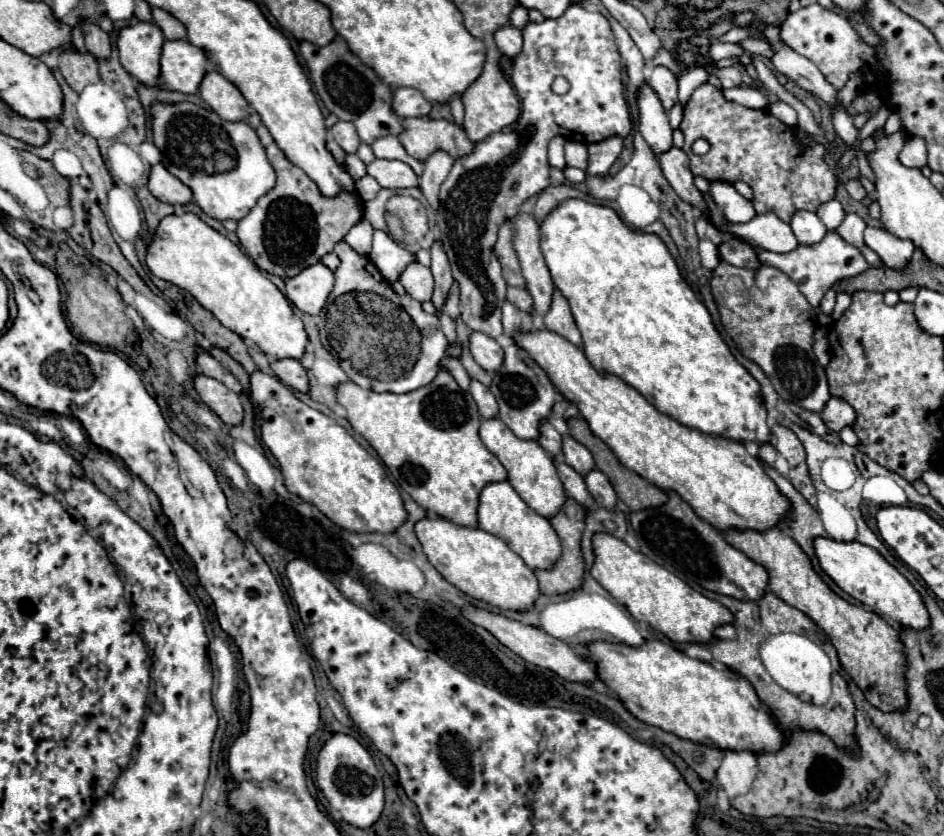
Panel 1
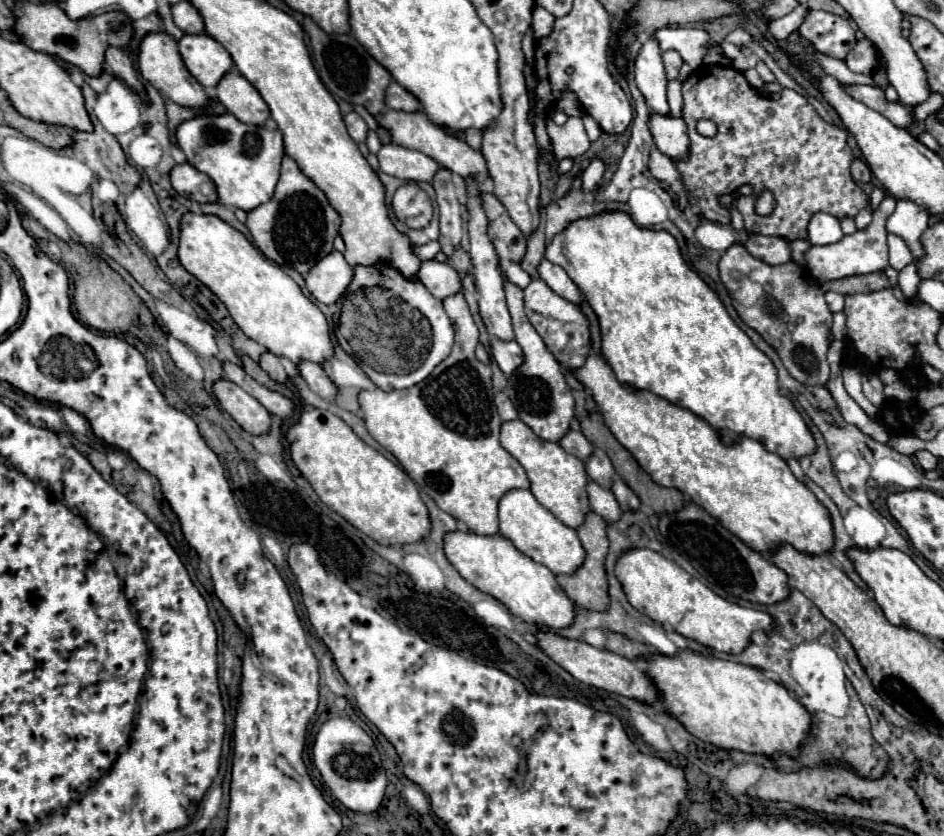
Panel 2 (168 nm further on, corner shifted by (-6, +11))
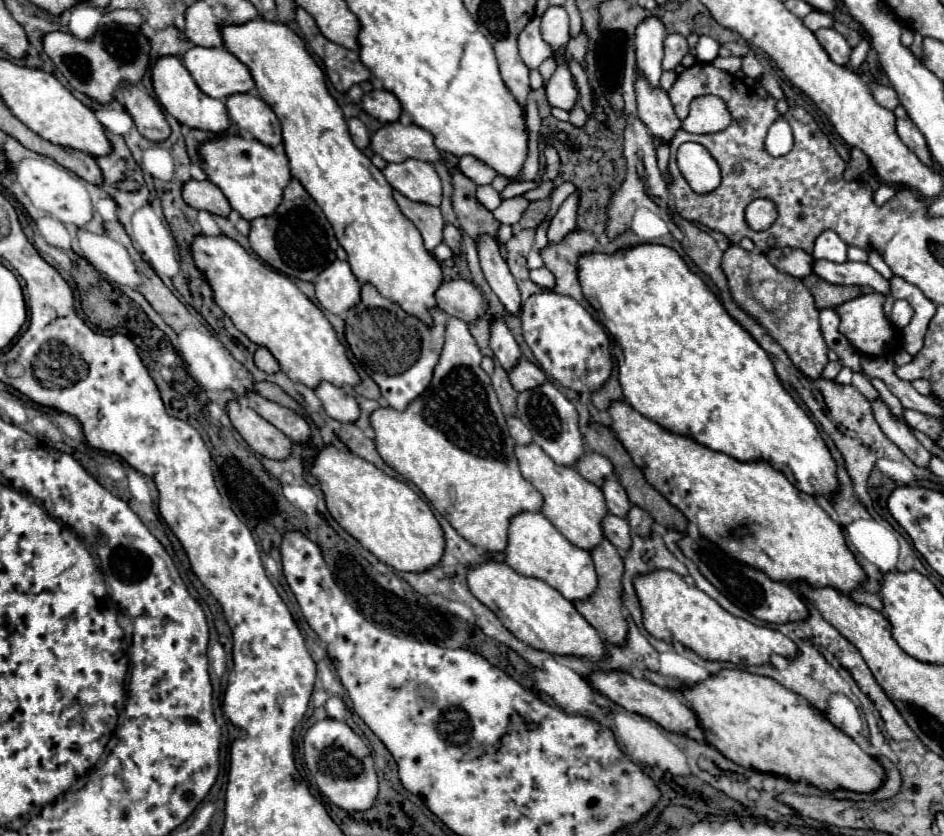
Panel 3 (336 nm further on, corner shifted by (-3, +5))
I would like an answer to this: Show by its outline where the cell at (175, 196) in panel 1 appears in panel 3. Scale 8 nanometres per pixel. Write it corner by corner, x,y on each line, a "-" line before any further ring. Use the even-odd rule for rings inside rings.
189,179
183,183
181,195
183,195
183,201
193,209
203,209
221,217
227,217
231,213
227,197
211,181

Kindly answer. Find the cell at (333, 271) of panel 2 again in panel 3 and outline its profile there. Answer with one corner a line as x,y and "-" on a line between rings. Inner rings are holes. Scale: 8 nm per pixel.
333,261
313,281
317,301
331,313
345,313
359,303
361,283
355,279
347,261

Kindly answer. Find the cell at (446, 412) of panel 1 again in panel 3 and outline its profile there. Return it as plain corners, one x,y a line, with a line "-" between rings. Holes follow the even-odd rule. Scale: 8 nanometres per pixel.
451,317
447,323
447,335
443,353
435,367
433,379
423,395
419,395
405,411
391,407
379,407
371,413
371,427
375,431
375,445
383,461
393,467
405,481
417,485
427,501
465,537
471,545
489,553
499,553
507,545
509,519
519,511
539,511
543,505
541,493
523,479
517,459
513,455
515,439
509,435
505,415
493,391
489,375
481,369
481,351
469,333
465,321

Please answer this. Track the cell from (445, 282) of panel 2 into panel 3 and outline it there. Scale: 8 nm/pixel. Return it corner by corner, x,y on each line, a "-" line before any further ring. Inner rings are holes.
465,279
443,281
435,291
435,301
437,307
443,309
449,317
463,319
465,323
475,321
477,315
485,311
485,303
479,289

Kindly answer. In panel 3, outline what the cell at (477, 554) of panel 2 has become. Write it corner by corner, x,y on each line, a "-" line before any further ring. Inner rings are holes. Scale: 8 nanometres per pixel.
487,559
479,565
467,567
467,585
469,591
483,605
487,605
501,619
501,623
523,643
547,653
589,657
593,661
605,655
601,635
583,619
583,615
573,607
571,601
567,601
545,581
525,577
503,561

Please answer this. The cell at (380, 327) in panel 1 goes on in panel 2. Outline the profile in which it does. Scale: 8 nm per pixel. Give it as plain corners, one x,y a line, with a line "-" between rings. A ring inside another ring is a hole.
378,263
376,267
362,267
362,265
354,267
354,279
352,279
352,283
350,283
350,287
348,287
346,295
344,295
344,305
342,305
342,313
340,313
340,325
338,325
338,331
340,331
340,333
346,337
346,341
350,343
352,353
354,353
356,361
360,363
360,367
366,369
368,373
374,373
374,375
368,375
368,377
370,377
370,379
372,379
382,391
408,389
408,387
412,387
412,385
424,381
424,379
432,373
432,369
434,369
442,359
446,359
446,357
450,355
452,345
454,345
454,329
452,329
452,323
450,323
450,319
448,319
448,315
446,315
446,311
444,311
442,301
440,301
440,299
434,299
434,297
430,295
430,291
428,291
420,281
404,279
404,277
402,277
394,267
390,267
388,263

